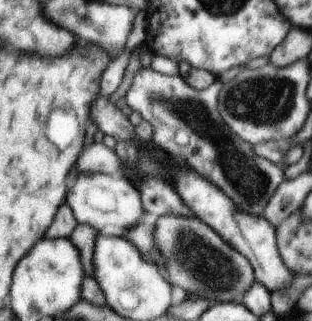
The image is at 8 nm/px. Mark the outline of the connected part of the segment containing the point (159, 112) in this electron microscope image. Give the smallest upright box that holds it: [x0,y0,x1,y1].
[124,67,284,216]

